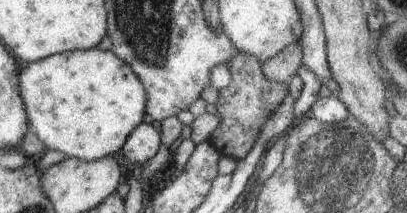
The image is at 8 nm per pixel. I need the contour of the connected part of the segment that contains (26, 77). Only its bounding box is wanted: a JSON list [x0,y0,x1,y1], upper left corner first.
[19,48,147,161]

